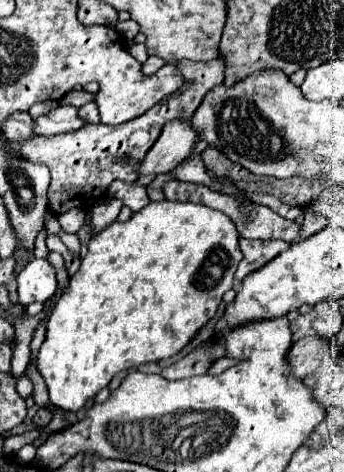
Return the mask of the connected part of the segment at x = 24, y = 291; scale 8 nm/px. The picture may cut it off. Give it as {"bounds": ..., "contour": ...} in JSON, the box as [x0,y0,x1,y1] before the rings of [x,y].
{"bounds":[17,259,57,305],"contour":[[[33,259],[17,275],[17,285],[19,285],[17,291],[19,291],[19,303],[21,305],[29,305],[33,301],[45,303],[57,289],[55,269],[45,259]]]}

